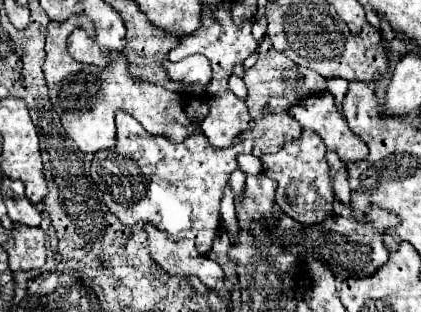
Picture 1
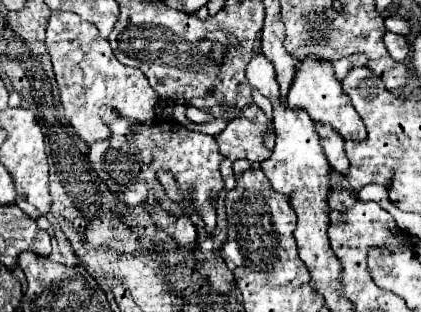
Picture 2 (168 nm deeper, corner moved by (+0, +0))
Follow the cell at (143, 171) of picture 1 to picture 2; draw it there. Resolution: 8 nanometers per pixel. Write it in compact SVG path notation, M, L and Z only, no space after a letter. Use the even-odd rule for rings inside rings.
M103 106L101 108L101 120L107 122L107 126L111 128L113 136L111 140L107 142L95 142L89 146L89 160L95 168L95 172L99 174L99 178L107 184L107 188L117 194L125 206L129 208L135 208L139 204L145 204L149 194L153 194L153 198L157 200L157 204L169 212L171 216L193 216L197 214L199 220L203 220L205 224L205 232L211 236L213 230L215 230L215 218L217 218L217 212L215 212L215 200L217 200L217 194L223 190L223 178L221 178L221 172L219 172L219 164L223 162L223 154L217 150L217 144L215 144L215 138L209 136L209 134L201 134L201 132L193 132L181 124L175 124L175 122L169 122L169 124L161 124L161 126L141 126L141 124L127 124L113 108L109 106ZM157 170L169 170L177 182L177 190L181 194L181 202L173 202L173 200L167 200L167 192L165 188L159 184L157 180Z

